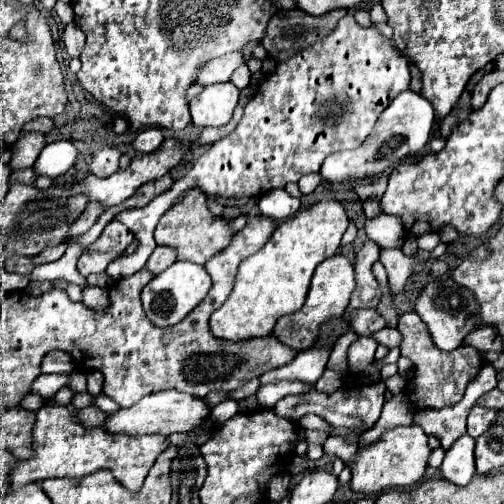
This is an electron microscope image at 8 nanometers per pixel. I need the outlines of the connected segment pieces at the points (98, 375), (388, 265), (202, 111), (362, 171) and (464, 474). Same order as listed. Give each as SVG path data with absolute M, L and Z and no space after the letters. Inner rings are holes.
M89 372L87 374L87 392L98 395L103 388L103 375L101 372Z
M391 248L391 250L381 250L381 263L385 266L390 294L403 294L405 292L405 284L411 276L411 271L416 264L423 263L428 260L430 252L419 250L418 257L405 256L401 252L401 248Z
M211 84L191 100L191 118L197 128L223 126L231 120L239 102L239 90L231 84Z
M405 90L383 110L375 132L371 132L365 144L349 152L329 156L321 168L321 176L329 182L351 182L351 180L385 176L399 164L399 160L403 160L407 154L419 152L429 142L433 122L435 112L431 102L425 100L421 94L415 94L413 90Z
M465 434L445 452L443 464L439 468L441 478L445 478L457 486L467 486L471 482L471 478L475 476L473 444L475 444L475 440L469 434Z

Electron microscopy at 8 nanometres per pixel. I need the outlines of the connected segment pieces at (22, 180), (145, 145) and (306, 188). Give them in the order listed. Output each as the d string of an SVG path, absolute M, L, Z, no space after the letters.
M31 166L31 168L21 168L21 170L17 170L17 172L11 172L11 176L9 176L9 186L13 186L15 182L19 182L19 184L31 184L31 182L35 182L35 180L37 180L37 174L35 174L33 166Z
M147 128L147 130L143 130L143 132L137 134L137 138L133 140L133 148L137 152L147 152L149 154L149 152L155 152L161 146L161 142L163 142L161 130Z
M309 174L309 176L303 176L297 184L299 184L299 190L301 194L311 194L321 182L321 176L319 174Z

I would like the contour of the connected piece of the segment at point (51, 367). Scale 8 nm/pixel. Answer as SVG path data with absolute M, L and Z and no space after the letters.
M49 352L43 358L41 370L43 370L43 374L57 374L57 372L69 374L75 370L75 362L71 360L71 356L67 352Z

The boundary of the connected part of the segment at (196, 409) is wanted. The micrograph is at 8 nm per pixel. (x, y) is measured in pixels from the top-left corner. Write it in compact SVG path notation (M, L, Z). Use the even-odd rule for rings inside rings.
M165 390L165 392L155 392L153 396L141 398L131 408L123 408L123 410L111 414L107 420L107 430L119 432L119 434L129 434L129 436L143 436L143 434L169 436L175 432L189 432L189 430L201 426L209 418L209 414L211 414L211 408L203 398L195 398L191 394L183 394L177 390Z

